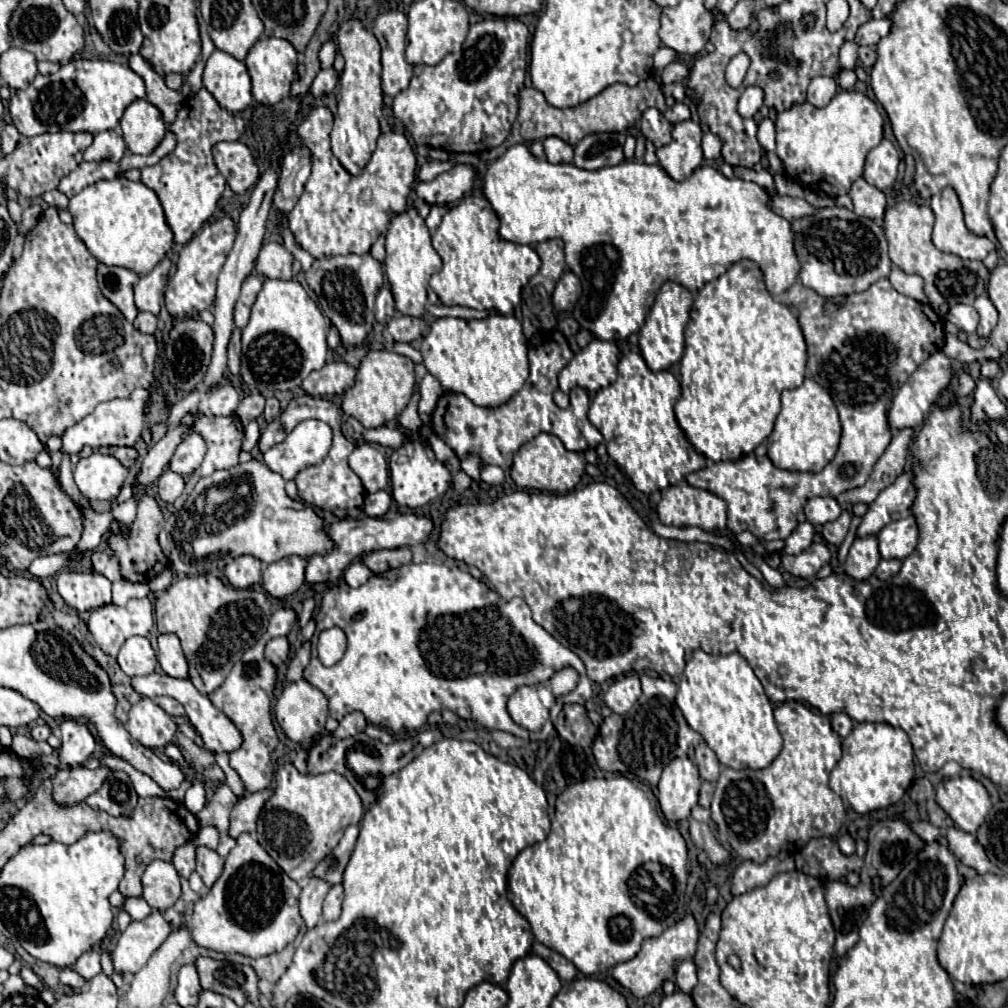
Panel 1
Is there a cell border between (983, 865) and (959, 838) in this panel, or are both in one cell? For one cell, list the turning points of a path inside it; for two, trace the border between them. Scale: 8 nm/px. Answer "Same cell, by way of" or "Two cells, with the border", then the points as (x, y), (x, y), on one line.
Same cell, by way of (973, 852)

